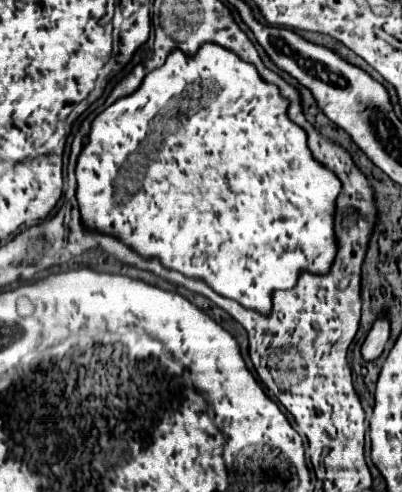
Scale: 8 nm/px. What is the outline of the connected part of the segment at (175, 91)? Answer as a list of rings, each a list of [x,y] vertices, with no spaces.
[[[205,43],[196,52],[196,56],[186,56],[180,50],[174,50],[164,66],[152,70],[140,88],[118,100],[118,106],[106,108],[96,120],[92,122],[92,130],[88,136],[88,144],[84,146],[78,164],[76,164],[76,178],[78,190],[76,198],[82,212],[82,222],[92,226],[104,234],[112,234],[122,242],[130,244],[142,256],[158,256],[166,268],[178,270],[189,278],[200,278],[208,286],[212,286],[220,296],[232,298],[240,302],[244,308],[254,308],[260,314],[268,314],[272,308],[272,292],[274,290],[290,290],[294,288],[302,270],[314,274],[326,274],[334,256],[336,256],[336,238],[332,230],[332,214],[334,214],[334,200],[340,194],[340,180],[322,164],[318,164],[308,146],[306,146],[306,132],[288,120],[286,108],[288,100],[284,100],[274,84],[264,82],[252,64],[240,62],[240,58],[214,43]]]

